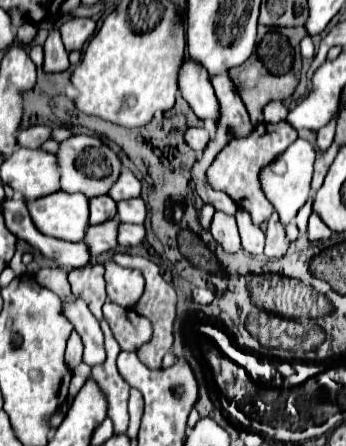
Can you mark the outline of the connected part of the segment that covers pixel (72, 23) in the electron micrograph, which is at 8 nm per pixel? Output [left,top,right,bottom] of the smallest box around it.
[59,17,95,51]

